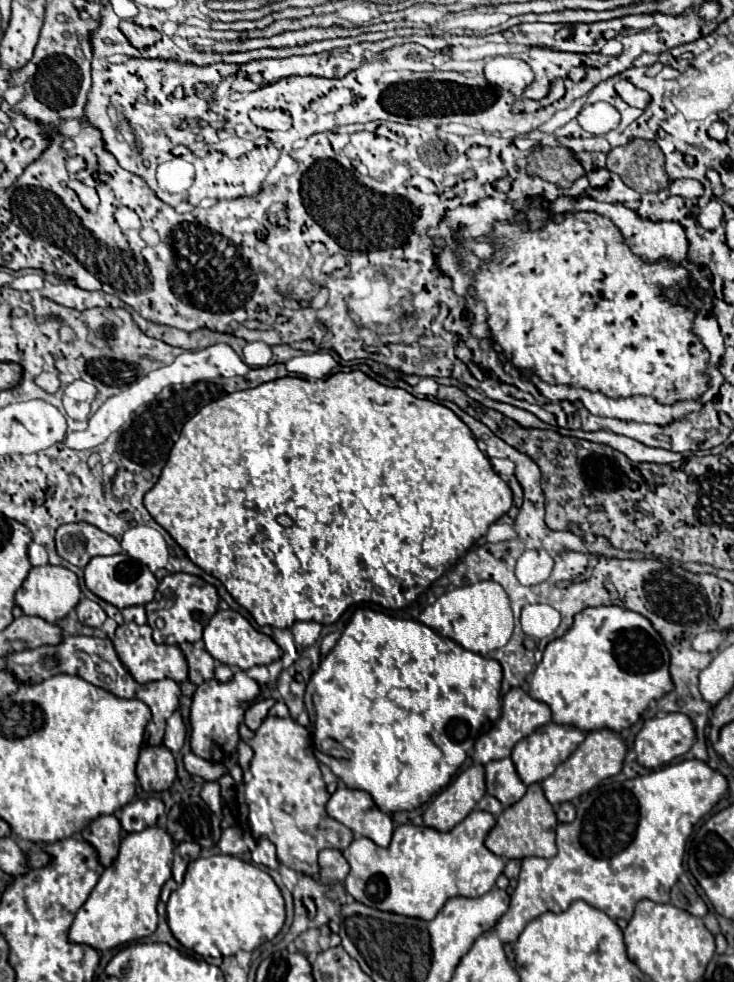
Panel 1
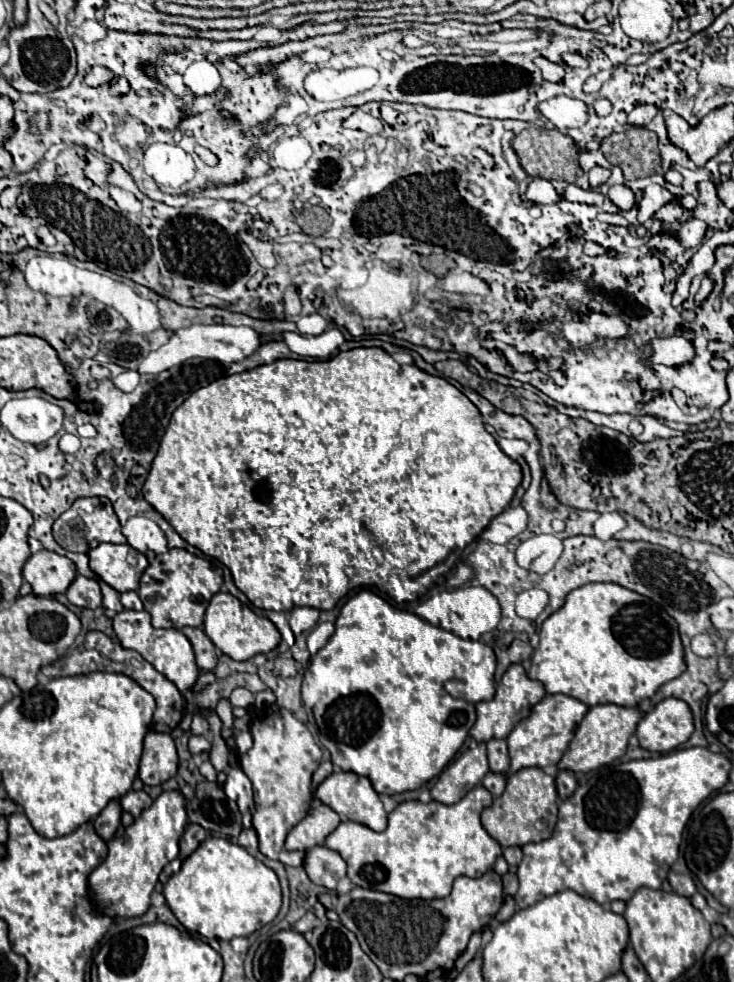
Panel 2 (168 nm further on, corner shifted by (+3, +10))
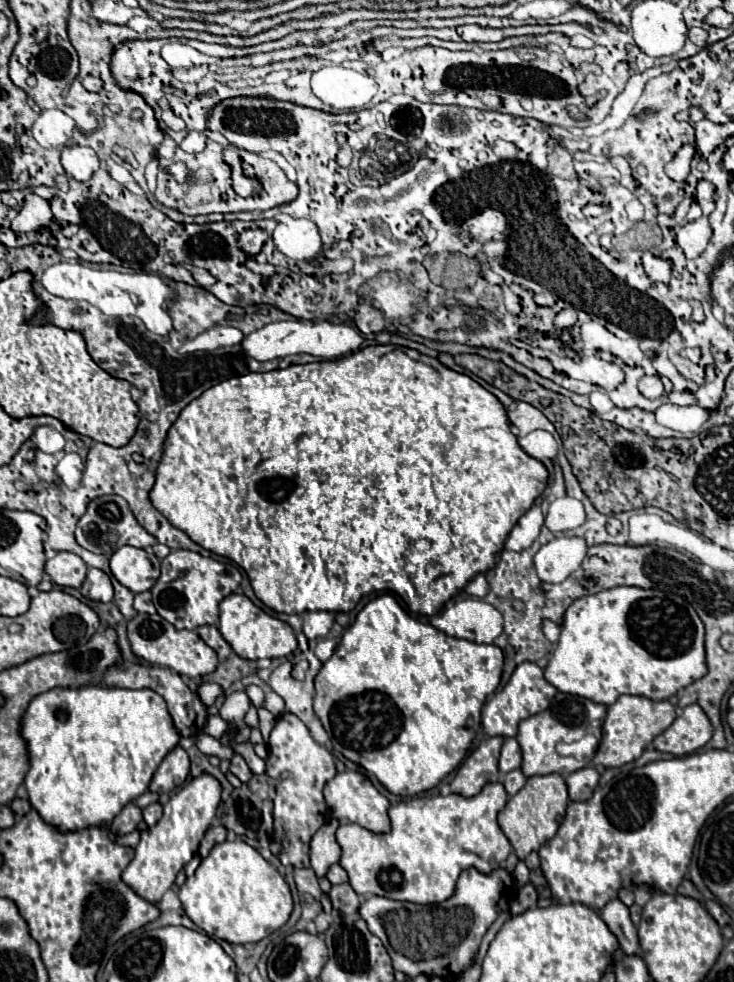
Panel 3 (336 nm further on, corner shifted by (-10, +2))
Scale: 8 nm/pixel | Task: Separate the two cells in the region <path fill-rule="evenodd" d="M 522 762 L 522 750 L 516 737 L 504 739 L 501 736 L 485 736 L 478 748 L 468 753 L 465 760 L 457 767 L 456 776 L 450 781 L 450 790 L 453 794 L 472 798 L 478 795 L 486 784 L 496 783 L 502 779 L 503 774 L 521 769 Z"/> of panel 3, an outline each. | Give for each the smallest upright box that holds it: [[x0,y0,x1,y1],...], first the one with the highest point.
[[450,736,502,798],[498,737,523,775]]

